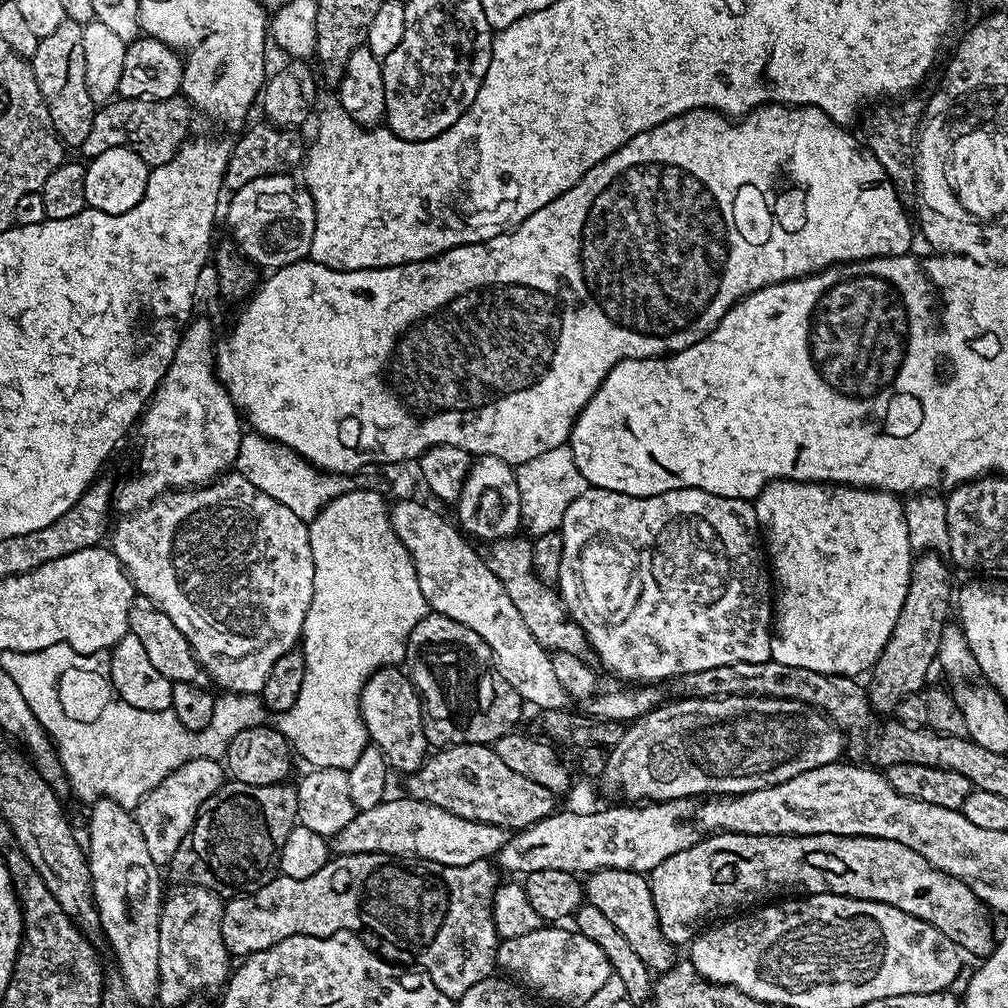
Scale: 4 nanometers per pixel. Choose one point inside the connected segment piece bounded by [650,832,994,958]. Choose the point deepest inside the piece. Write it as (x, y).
(727, 873)

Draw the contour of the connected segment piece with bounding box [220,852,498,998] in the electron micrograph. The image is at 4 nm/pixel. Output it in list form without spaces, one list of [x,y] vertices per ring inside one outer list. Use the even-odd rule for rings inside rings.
[[[377,852],[337,855],[329,859],[318,874],[310,874],[310,878],[299,880],[278,874],[266,882],[266,886],[250,894],[231,897],[224,904],[224,913],[220,916],[222,942],[229,957],[243,958],[266,950],[286,938],[355,932],[385,960],[401,966],[415,965],[432,979],[442,994],[459,998],[470,990],[470,986],[493,975],[496,968],[498,937],[492,921],[492,898],[496,894],[498,879],[497,869],[492,869],[490,865],[488,860],[479,860],[466,866],[446,866],[429,860]]]

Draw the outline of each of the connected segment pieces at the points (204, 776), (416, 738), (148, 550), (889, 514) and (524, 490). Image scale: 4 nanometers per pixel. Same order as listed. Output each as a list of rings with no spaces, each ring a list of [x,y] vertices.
[[[198,758],[186,762],[178,770],[174,770],[150,794],[140,800],[140,805],[134,809],[136,825],[142,830],[142,838],[146,838],[146,850],[150,850],[150,858],[158,866],[165,866],[171,860],[177,859],[180,844],[192,831],[194,808],[184,804],[192,796],[192,788],[208,788],[204,790],[219,789],[226,780],[226,768],[223,763],[207,758]]]
[[[399,667],[381,668],[380,671],[368,679],[360,695],[360,713],[364,719],[364,725],[368,731],[368,739],[388,760],[389,769],[396,768],[403,774],[417,772],[430,755],[430,745],[424,733],[424,709],[420,693],[417,692],[415,684],[407,675],[400,673]]]
[[[225,474],[207,486],[191,490],[169,490],[153,504],[147,504],[121,520],[124,521],[116,529],[111,529],[110,547],[124,567],[125,574],[131,578],[133,589],[157,604],[162,614],[166,614],[166,618],[170,618],[170,622],[182,630],[184,637],[192,643],[192,651],[196,653],[203,671],[207,675],[209,672],[224,690],[232,694],[259,694],[266,678],[270,678],[270,670],[274,670],[274,662],[278,662],[284,652],[291,652],[297,647],[296,639],[301,639],[304,630],[306,610],[314,594],[314,554],[310,550],[308,524],[274,498],[262,494],[262,490],[246,482],[246,478],[239,474]]]
[[[778,480],[770,482],[757,494],[754,501],[756,520],[760,523],[763,543],[766,545],[766,556],[770,561],[770,576],[774,581],[774,631],[772,633],[772,658],[774,662],[782,662],[782,666],[798,666],[802,670],[814,670],[818,674],[827,676],[859,677],[859,672],[867,673],[875,665],[876,660],[882,654],[886,642],[890,638],[890,630],[894,630],[894,622],[898,622],[898,614],[902,614],[902,602],[906,602],[906,590],[910,586],[910,570],[914,559],[914,550],[910,546],[910,538],[906,530],[906,518],[904,517],[904,505],[899,495],[882,492],[879,488],[854,488],[851,484],[801,484],[799,480]]]
[[[565,446],[546,450],[546,454],[538,454],[538,458],[530,458],[530,462],[519,465],[515,469],[520,495],[520,515],[525,529],[532,531],[533,537],[557,531],[564,521],[566,510],[574,498],[578,498],[585,490],[585,482],[578,466],[574,462],[571,447]]]

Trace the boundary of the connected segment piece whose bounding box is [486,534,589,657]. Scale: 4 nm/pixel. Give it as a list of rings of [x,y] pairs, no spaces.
[[[517,534],[507,540],[497,540],[489,547],[492,549],[486,552],[486,559],[490,570],[494,570],[498,582],[502,582],[502,586],[506,586],[506,594],[510,594],[510,602],[514,602],[514,606],[518,606],[518,614],[522,614],[522,622],[526,622],[526,626],[530,626],[530,634],[534,634],[534,638],[538,638],[542,647],[547,648],[549,653],[565,652],[583,657],[589,651],[588,640],[584,637],[584,631],[568,615],[568,608],[560,599],[559,591],[553,585],[545,584],[544,580],[537,575],[533,568],[532,540],[528,538],[523,540],[522,537],[523,535]]]

